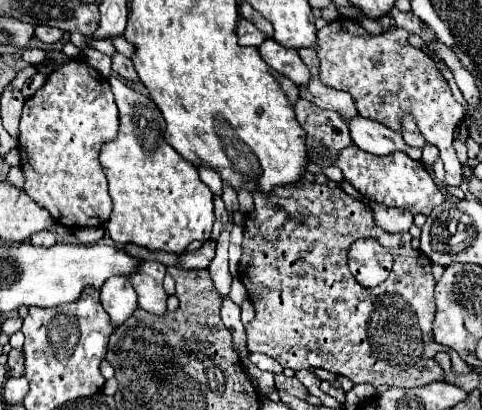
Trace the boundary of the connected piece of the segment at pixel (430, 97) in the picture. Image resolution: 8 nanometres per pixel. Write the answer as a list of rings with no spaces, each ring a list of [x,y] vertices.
[[[338,19],[318,31],[320,79],[340,91],[348,91],[362,117],[376,119],[402,133],[402,117],[412,115],[420,135],[440,149],[444,161],[444,185],[460,185],[462,165],[452,147],[458,125],[464,119],[464,109],[454,101],[446,79],[436,69],[434,61],[408,43],[408,31],[392,27],[386,33],[372,35],[358,21]]]

